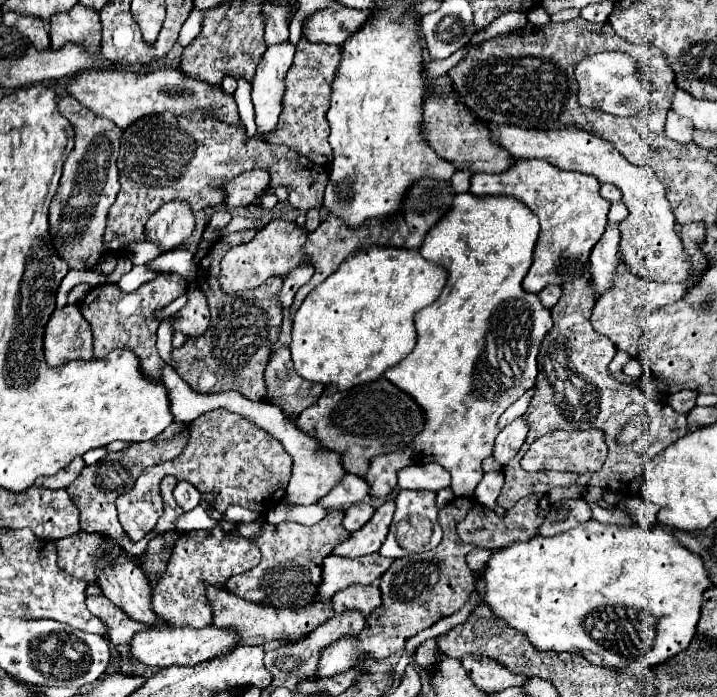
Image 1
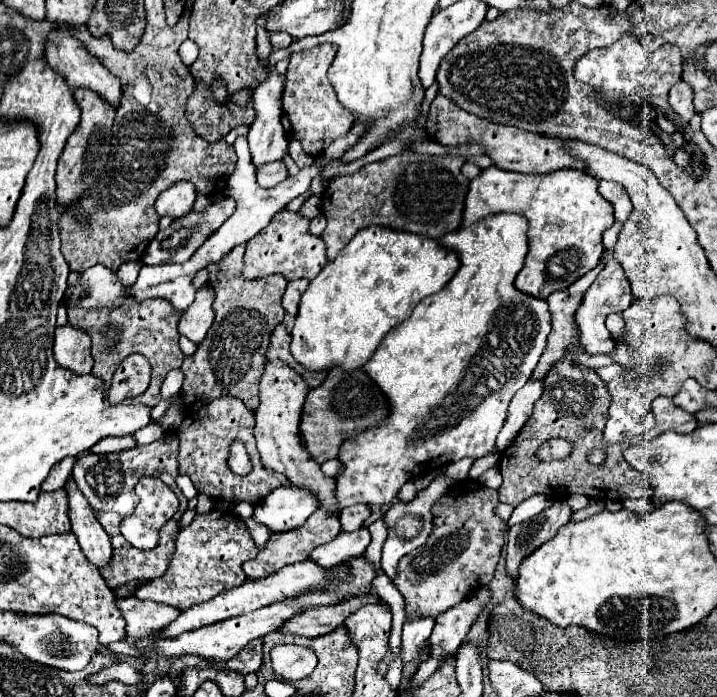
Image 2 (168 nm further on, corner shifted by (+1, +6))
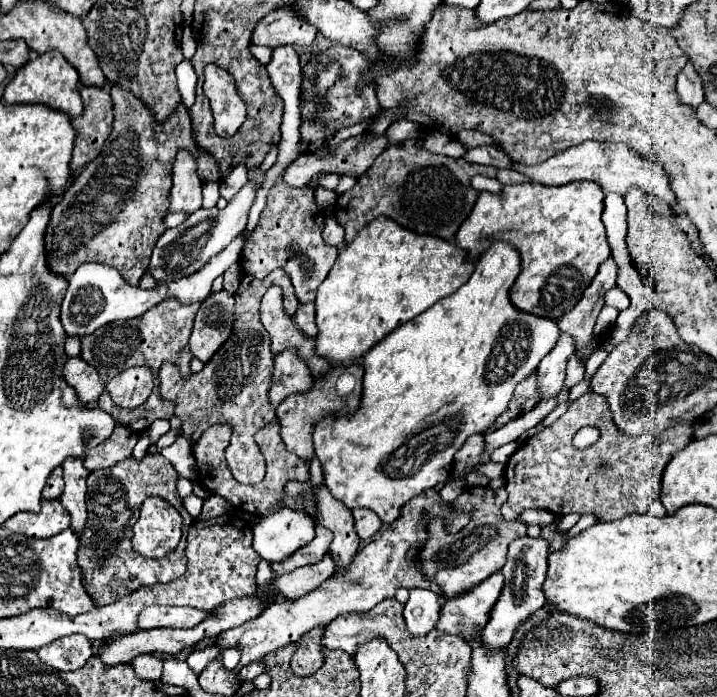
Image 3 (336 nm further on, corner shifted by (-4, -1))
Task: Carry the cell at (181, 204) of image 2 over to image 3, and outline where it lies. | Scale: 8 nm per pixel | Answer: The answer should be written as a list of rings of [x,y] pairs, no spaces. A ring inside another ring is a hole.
[[[182,151],[174,163],[174,187],[170,191],[168,211],[194,213],[202,207],[202,181],[196,175],[196,161],[190,153]]]

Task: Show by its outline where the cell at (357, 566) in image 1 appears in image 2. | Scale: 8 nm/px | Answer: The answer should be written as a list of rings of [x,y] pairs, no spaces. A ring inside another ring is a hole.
[[[297,562],[293,566],[285,566],[281,568],[279,572],[267,576],[267,578],[259,578],[259,580],[245,580],[241,586],[233,588],[233,590],[225,590],[221,594],[217,594],[217,598],[211,598],[209,602],[201,602],[197,606],[191,606],[189,610],[181,612],[181,616],[171,622],[169,626],[165,626],[163,630],[155,632],[151,638],[157,638],[157,636],[171,636],[171,638],[177,638],[181,636],[183,632],[189,632],[189,630],[195,630],[195,628],[201,628],[201,626],[209,626],[209,624],[215,624],[215,622],[221,622],[225,618],[233,618],[233,616],[239,616],[239,614],[247,614],[247,612],[253,612],[253,610],[259,610],[267,604],[273,604],[273,602],[279,602],[279,600],[285,600],[285,598],[295,598],[299,596],[301,592],[305,592],[307,588],[311,586],[321,586],[321,582],[325,584],[329,576],[337,576],[337,568],[329,568],[329,570],[321,570],[321,566],[315,566],[315,562]]]

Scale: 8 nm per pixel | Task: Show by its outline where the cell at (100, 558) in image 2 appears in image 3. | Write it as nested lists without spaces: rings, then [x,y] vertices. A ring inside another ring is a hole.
[[[78,459],[66,461],[66,465],[62,469],[64,469],[66,487],[64,487],[64,493],[60,497],[60,503],[68,509],[68,513],[72,517],[70,529],[78,537],[82,537],[84,525],[88,519],[88,511],[86,511],[86,477],[88,477],[88,471],[84,469],[82,461],[78,461]]]

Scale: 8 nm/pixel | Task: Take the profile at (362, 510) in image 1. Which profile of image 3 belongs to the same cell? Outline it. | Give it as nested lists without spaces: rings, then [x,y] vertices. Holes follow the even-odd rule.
[[[354,509],[354,527],[360,539],[370,539],[382,525],[382,521],[378,519],[378,515],[370,509]]]

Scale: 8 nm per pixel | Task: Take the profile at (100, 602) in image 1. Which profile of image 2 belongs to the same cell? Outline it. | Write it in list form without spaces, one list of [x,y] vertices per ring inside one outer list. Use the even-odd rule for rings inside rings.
[[[135,596],[117,598],[119,610],[127,622],[127,638],[149,638],[155,630],[161,630],[179,616],[179,610],[173,610],[165,604],[155,604],[149,600],[139,600]]]

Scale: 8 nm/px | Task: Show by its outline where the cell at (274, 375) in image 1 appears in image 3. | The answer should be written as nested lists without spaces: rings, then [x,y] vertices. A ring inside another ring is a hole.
[[[272,287],[262,297],[262,325],[270,333],[272,339],[272,353],[280,353],[284,349],[294,347],[299,357],[310,367],[312,377],[320,379],[330,371],[330,364],[326,359],[314,353],[314,338],[306,338],[300,329],[292,323],[292,319],[282,309],[282,289]]]

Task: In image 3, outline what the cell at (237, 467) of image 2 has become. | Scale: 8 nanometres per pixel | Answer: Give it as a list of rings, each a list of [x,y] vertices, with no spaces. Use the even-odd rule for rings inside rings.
[[[282,269],[272,271],[266,279],[244,277],[234,295],[236,311],[234,311],[232,335],[218,349],[218,353],[214,353],[214,357],[204,365],[202,371],[194,373],[188,381],[184,381],[176,397],[176,409],[174,409],[174,415],[178,415],[182,421],[182,433],[192,445],[210,425],[216,423],[232,425],[234,433],[228,447],[228,469],[232,471],[234,479],[246,485],[260,483],[264,477],[264,457],[258,445],[254,443],[254,433],[276,417],[274,409],[270,409],[268,403],[268,389],[274,371],[274,355],[270,351],[270,335],[266,333],[260,321],[260,299],[274,285],[282,287],[284,291],[286,315],[294,315],[298,299],[294,295],[294,287],[286,271]]]

